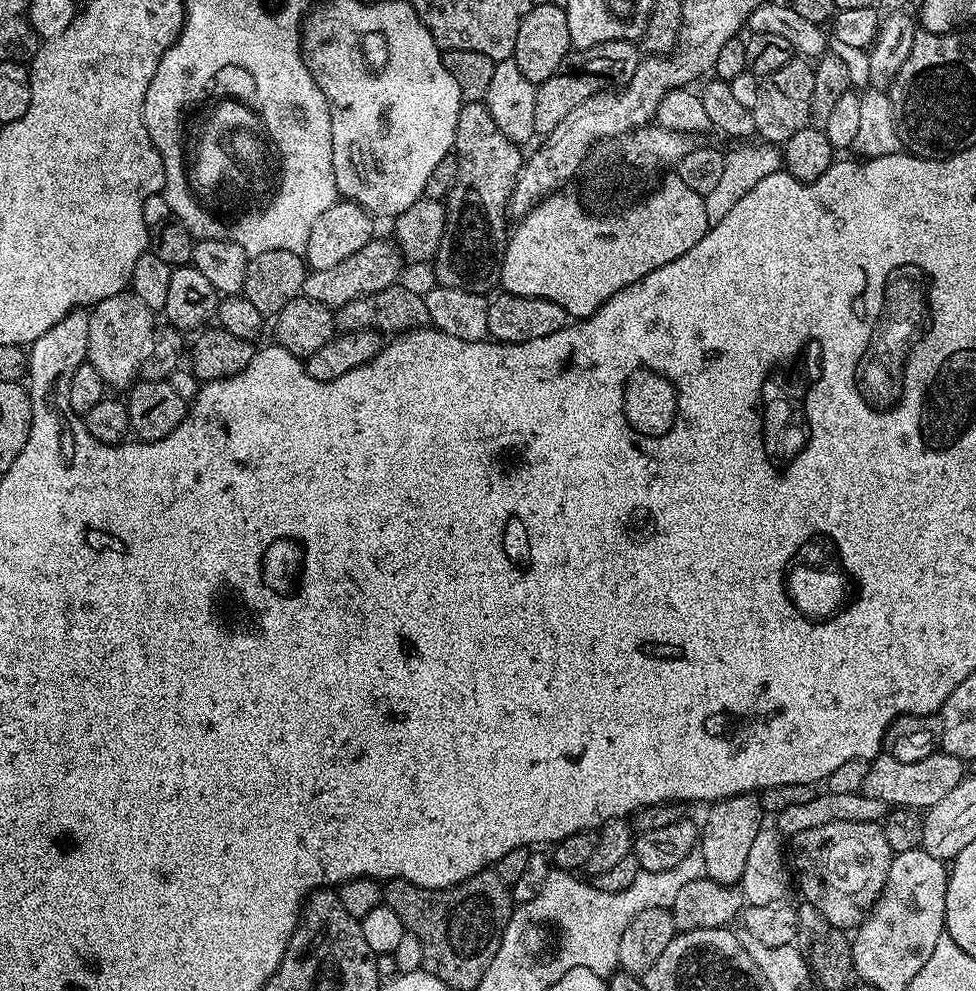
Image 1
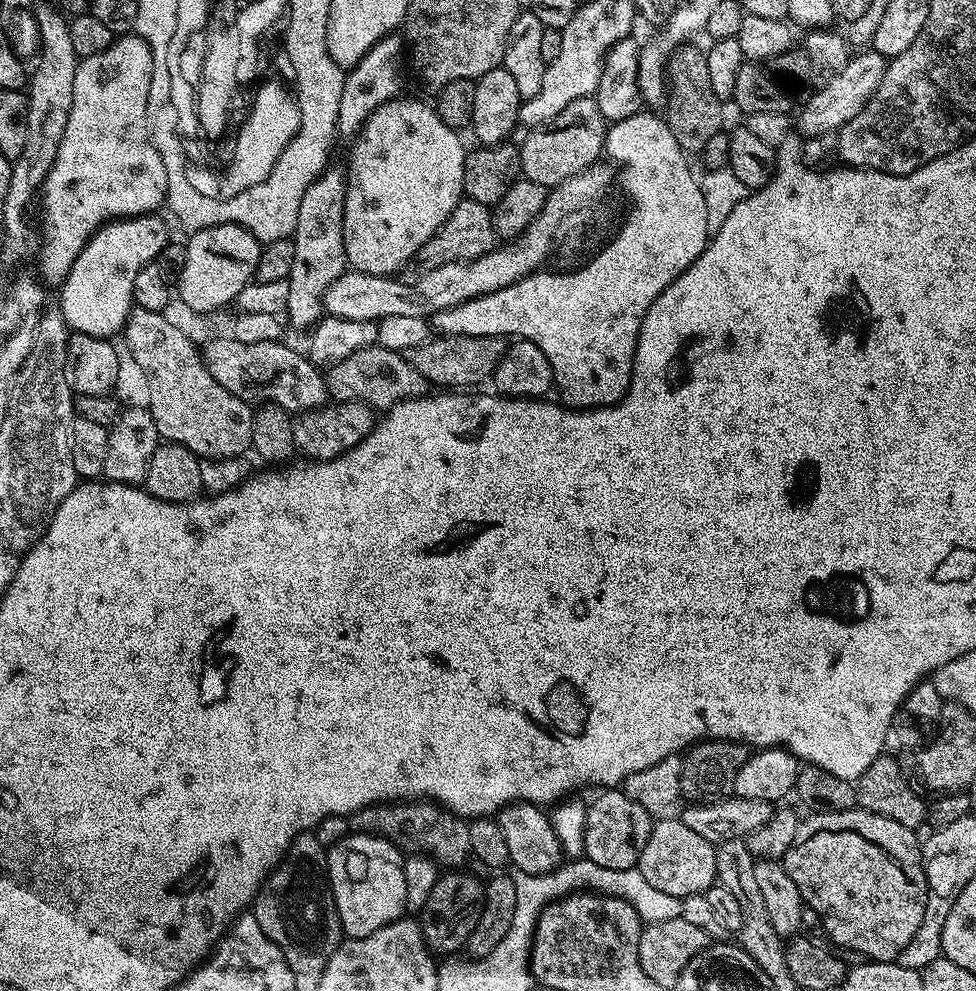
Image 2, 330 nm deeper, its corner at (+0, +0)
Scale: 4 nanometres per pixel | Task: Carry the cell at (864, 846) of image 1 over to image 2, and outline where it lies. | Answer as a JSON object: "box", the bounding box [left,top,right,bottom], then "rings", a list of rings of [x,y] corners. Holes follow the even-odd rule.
{"box":[782,807,930,962],"rings":[[[859,807],[848,812],[816,810],[810,815],[801,819],[798,834],[794,834],[790,850],[782,857],[786,874],[798,886],[798,894],[811,911],[813,908],[824,919],[827,939],[837,949],[860,951],[872,962],[899,961],[900,951],[914,938],[918,926],[922,926],[922,914],[930,895],[930,877],[924,867],[921,843],[916,842],[913,829]]]}

